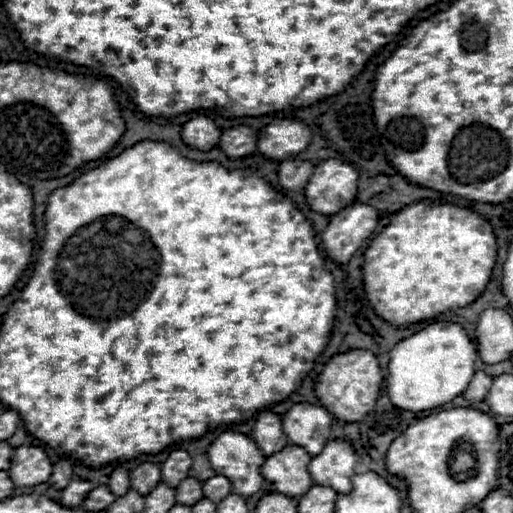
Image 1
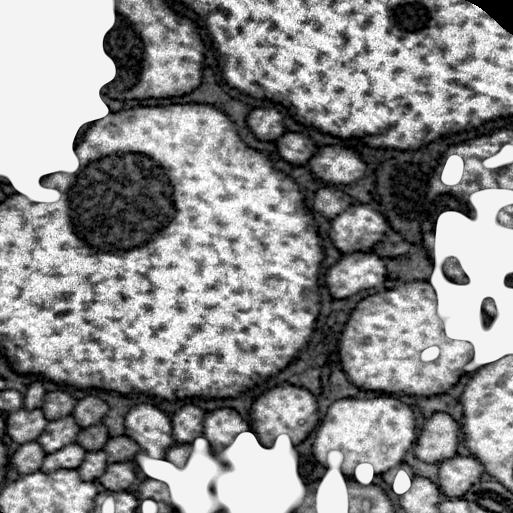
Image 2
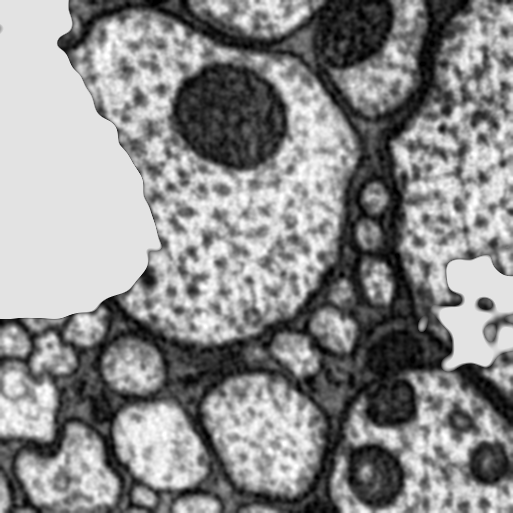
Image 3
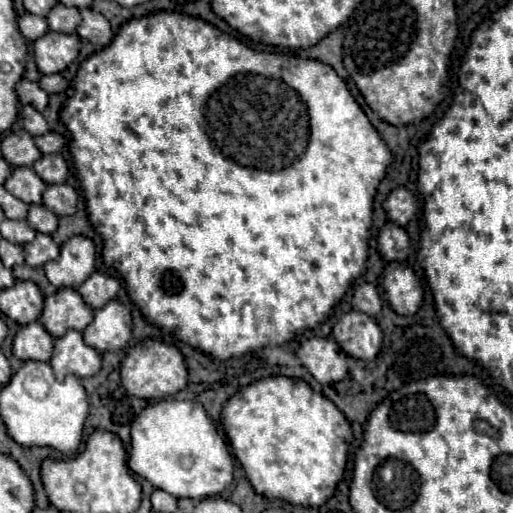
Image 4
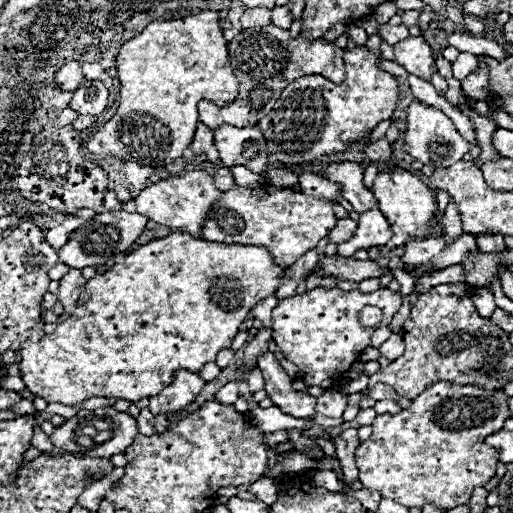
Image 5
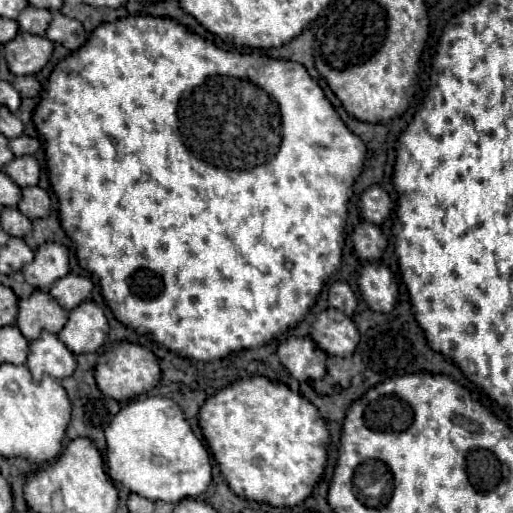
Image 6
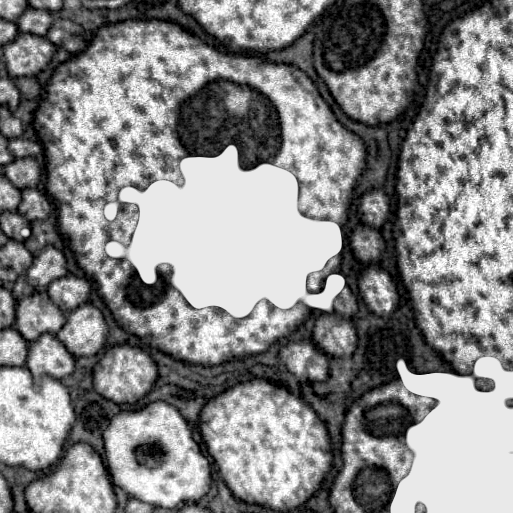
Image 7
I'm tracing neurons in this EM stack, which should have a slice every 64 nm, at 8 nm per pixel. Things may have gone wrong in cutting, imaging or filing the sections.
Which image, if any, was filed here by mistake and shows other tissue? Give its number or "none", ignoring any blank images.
5

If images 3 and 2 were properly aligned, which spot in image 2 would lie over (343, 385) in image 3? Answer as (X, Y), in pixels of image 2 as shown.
(411, 251)

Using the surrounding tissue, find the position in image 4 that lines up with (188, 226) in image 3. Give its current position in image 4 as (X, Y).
(214, 228)

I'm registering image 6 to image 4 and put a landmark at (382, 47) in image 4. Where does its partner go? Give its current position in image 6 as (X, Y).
(354, 43)

